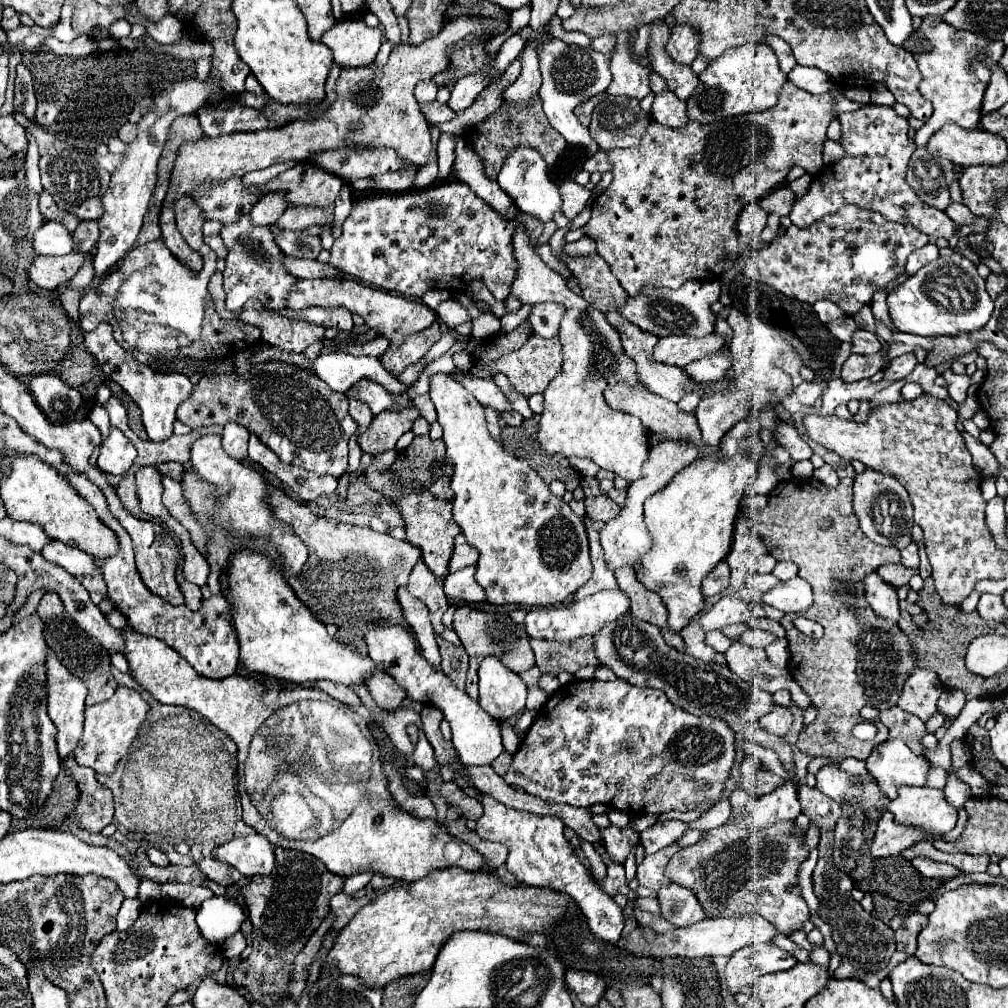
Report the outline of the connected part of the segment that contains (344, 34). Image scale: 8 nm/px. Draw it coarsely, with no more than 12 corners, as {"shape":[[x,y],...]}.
{"shape":[[361,19],[323,33],[339,67],[375,61],[383,33]]}

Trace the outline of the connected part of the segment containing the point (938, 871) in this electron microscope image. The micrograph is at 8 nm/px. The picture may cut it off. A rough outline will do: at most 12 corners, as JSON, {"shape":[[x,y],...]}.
{"shape":[[927,857],[911,861],[925,877],[949,879],[963,875],[947,863],[937,863]]}

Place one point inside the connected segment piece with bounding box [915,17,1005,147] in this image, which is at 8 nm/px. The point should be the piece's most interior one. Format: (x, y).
(956, 73)

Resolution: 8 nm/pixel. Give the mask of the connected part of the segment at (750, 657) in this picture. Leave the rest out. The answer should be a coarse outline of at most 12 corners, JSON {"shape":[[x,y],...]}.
{"shape":[[735,641],[727,665],[743,681],[789,689],[803,711],[811,705],[787,669],[767,661],[763,649]]}

